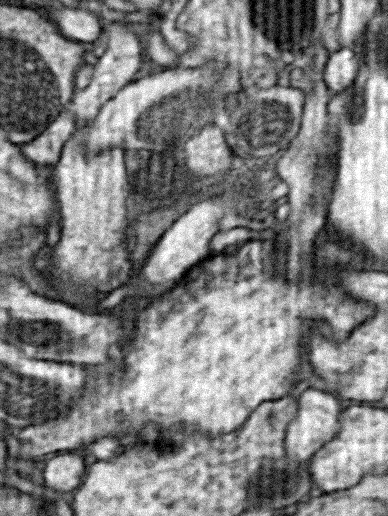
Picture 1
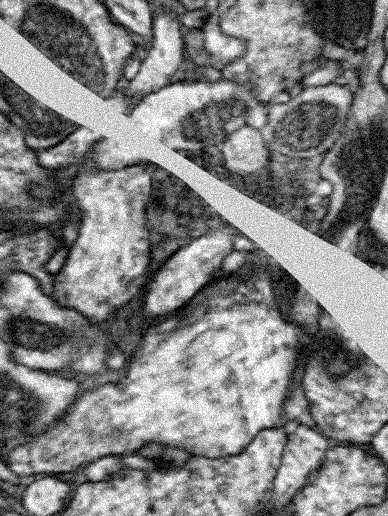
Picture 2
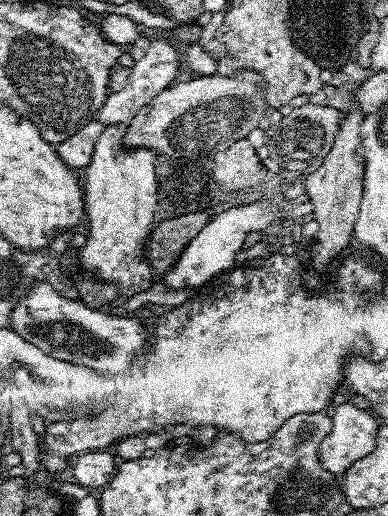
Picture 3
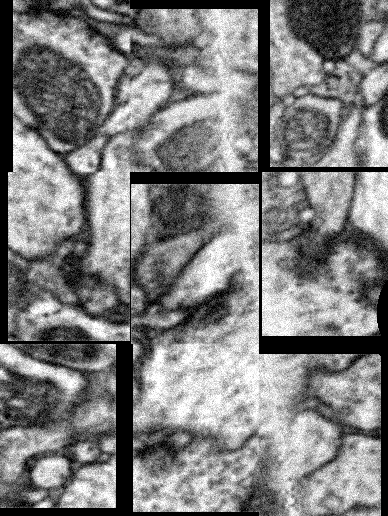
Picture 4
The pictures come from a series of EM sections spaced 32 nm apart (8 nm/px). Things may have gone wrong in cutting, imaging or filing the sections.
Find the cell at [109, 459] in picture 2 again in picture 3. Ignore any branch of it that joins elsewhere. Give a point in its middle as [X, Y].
[132, 450]

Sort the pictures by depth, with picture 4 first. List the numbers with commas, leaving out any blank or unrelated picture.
4, 3, 1, 2

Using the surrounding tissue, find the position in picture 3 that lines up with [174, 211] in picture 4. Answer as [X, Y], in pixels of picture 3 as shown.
[179, 189]

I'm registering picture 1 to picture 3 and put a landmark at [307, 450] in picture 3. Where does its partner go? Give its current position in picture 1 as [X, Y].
[276, 436]

